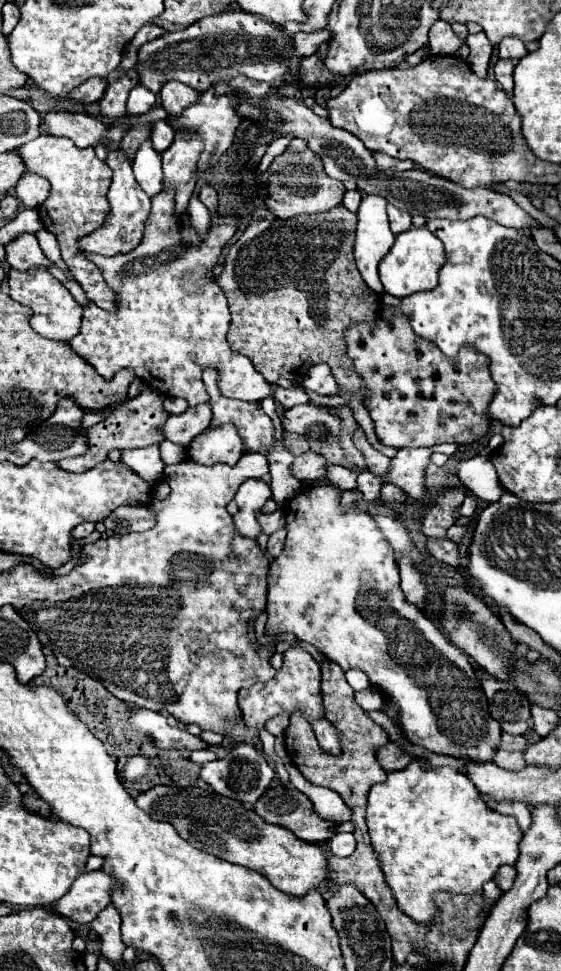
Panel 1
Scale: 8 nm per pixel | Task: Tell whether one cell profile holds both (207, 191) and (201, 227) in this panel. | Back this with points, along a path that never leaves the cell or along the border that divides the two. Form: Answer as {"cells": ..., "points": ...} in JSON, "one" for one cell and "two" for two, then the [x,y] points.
{"cells":"two","points":[[198,195],[199,199],[201,200],[201,203],[203,203],[203,205],[205,205],[205,207],[214,216]]}

